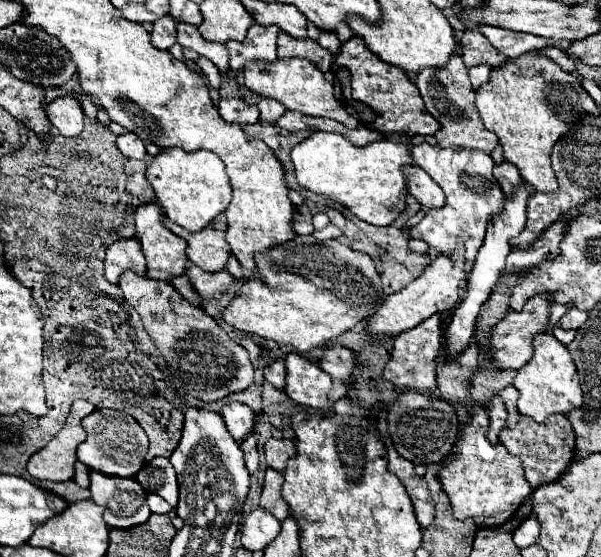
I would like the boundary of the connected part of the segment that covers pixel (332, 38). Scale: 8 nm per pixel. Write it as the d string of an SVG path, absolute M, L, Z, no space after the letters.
M321 30L321 34L319 34L317 42L319 42L323 48L331 50L331 52L333 52L333 56L335 56L335 54L339 52L339 48L341 48L341 42L337 40L337 34L335 34L335 32L323 32L323 30Z

